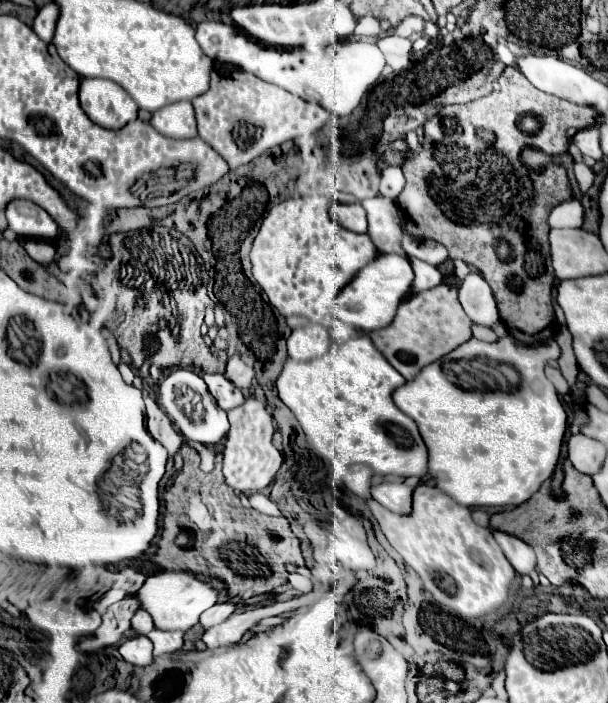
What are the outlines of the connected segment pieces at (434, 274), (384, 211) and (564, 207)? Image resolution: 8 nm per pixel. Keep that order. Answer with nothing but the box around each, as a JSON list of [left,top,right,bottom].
[[409,258,443,292],[361,196,405,254],[549,200,583,228]]

